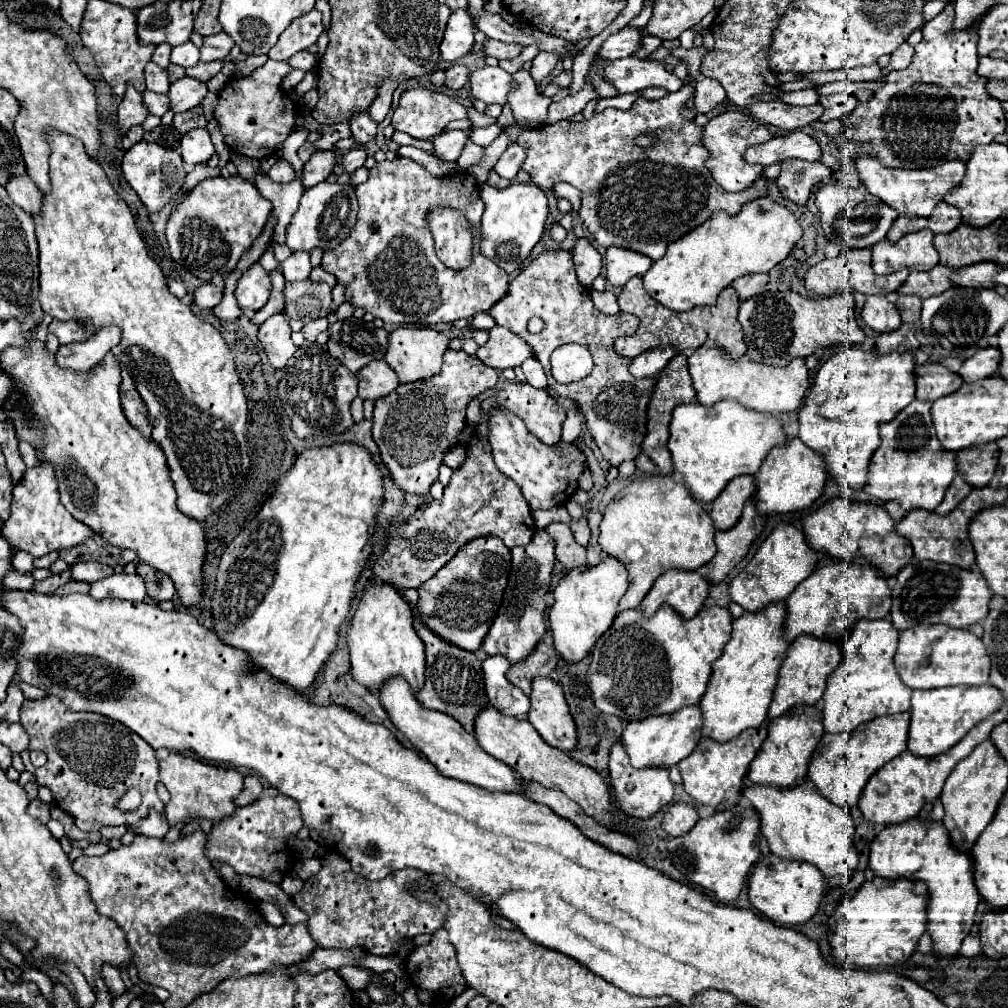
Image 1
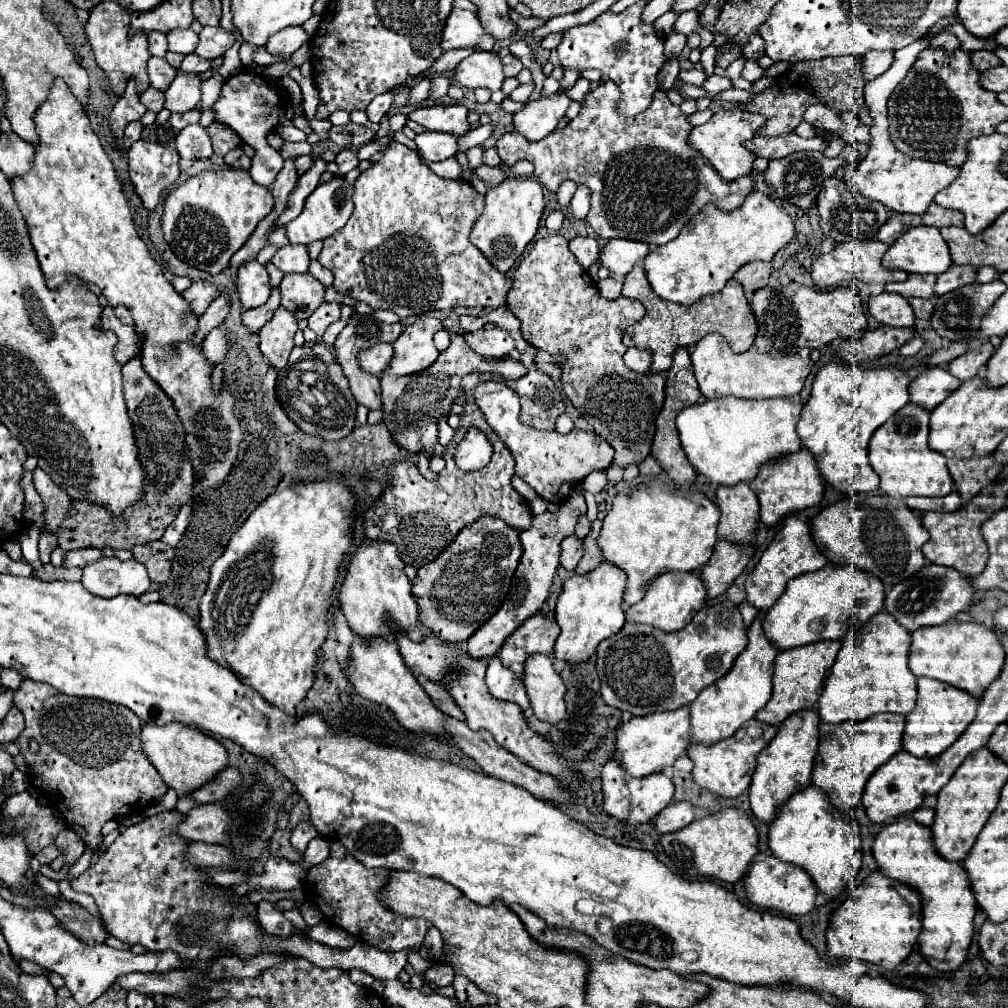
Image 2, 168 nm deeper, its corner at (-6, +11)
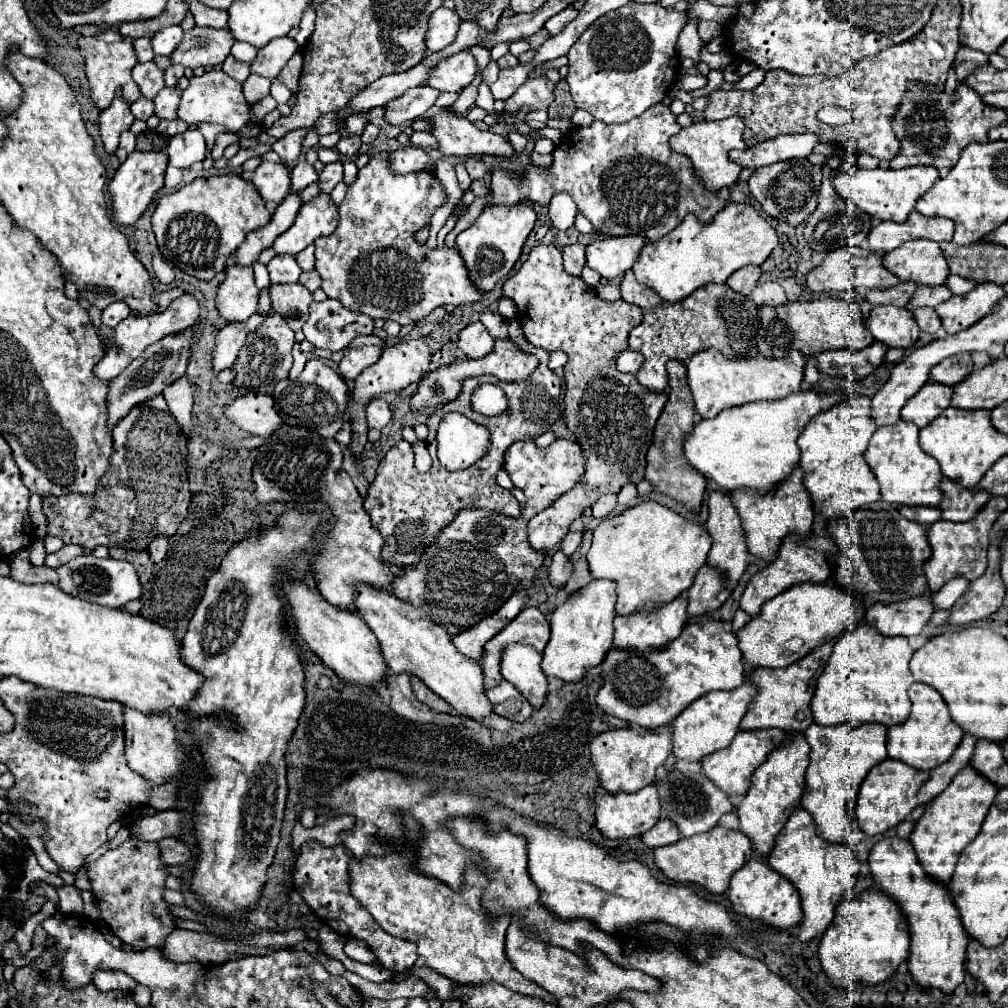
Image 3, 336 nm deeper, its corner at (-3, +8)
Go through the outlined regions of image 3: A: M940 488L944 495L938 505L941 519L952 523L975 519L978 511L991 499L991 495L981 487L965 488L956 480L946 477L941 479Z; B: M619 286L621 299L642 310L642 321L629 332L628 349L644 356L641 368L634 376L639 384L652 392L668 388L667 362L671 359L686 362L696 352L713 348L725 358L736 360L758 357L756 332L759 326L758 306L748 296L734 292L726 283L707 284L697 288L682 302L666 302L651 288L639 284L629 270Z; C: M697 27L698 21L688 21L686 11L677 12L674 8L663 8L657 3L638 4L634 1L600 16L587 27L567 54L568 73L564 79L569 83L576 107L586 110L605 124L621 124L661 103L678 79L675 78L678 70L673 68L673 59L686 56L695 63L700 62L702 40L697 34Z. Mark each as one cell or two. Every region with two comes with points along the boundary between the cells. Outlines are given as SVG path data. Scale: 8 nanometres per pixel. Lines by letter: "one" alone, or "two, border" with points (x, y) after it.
A: one
B: one
C: two, border (687, 20), (678, 33), (675, 42), (675, 51), (679, 56)

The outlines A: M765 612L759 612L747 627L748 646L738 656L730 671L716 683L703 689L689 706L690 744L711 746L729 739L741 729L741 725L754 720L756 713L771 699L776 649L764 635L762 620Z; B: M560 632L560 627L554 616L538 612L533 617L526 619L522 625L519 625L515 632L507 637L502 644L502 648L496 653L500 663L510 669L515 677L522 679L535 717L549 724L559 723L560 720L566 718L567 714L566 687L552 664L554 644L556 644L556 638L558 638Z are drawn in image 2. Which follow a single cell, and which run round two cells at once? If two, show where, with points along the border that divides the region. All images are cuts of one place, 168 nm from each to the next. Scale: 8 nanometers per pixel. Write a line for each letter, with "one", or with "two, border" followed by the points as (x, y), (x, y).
A: one
B: two, border (551, 657), (548, 654), (533, 652), (522, 663), (521, 678)

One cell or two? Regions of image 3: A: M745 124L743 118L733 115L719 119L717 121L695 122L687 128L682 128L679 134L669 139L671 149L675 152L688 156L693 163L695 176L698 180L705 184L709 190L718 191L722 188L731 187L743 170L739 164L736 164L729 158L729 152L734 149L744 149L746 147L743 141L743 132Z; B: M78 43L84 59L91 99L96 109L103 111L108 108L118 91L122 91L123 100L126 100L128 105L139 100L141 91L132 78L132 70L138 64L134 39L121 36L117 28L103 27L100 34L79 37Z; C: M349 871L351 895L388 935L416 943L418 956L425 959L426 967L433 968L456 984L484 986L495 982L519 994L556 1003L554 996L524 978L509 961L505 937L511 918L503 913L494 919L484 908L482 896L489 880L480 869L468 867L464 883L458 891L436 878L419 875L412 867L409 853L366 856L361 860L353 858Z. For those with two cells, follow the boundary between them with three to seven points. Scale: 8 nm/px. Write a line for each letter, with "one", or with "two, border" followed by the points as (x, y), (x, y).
A: one
B: one
C: one

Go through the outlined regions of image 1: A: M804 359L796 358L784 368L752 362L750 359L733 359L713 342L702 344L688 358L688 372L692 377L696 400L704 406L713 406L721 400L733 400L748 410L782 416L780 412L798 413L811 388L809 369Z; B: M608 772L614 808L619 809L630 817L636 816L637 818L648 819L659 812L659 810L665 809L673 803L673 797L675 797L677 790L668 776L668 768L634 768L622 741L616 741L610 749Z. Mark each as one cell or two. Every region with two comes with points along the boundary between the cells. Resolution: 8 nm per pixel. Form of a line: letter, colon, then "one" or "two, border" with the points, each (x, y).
A: one
B: one

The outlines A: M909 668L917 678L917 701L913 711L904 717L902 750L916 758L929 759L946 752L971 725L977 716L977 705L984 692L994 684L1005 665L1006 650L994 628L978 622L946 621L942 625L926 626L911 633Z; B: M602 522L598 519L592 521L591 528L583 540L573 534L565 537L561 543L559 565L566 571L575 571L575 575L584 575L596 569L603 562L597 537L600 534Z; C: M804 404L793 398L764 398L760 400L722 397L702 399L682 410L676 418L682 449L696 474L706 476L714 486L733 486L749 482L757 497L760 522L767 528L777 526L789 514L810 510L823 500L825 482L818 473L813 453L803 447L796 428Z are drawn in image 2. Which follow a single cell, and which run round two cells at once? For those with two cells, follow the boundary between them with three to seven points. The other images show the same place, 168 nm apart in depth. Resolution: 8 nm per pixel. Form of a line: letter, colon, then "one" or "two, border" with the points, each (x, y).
A: two, border (917, 678), (919, 676), (936, 678), (955, 688), (960, 688), (978, 700)
B: two, border (583, 540), (583, 552), (575, 566), (575, 570)
C: two, border (802, 447), (765, 463), (755, 476), (748, 481)

